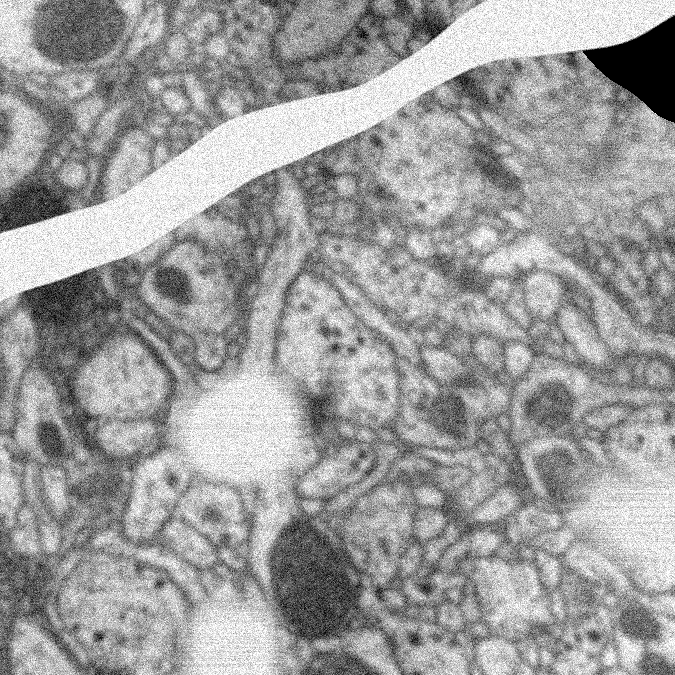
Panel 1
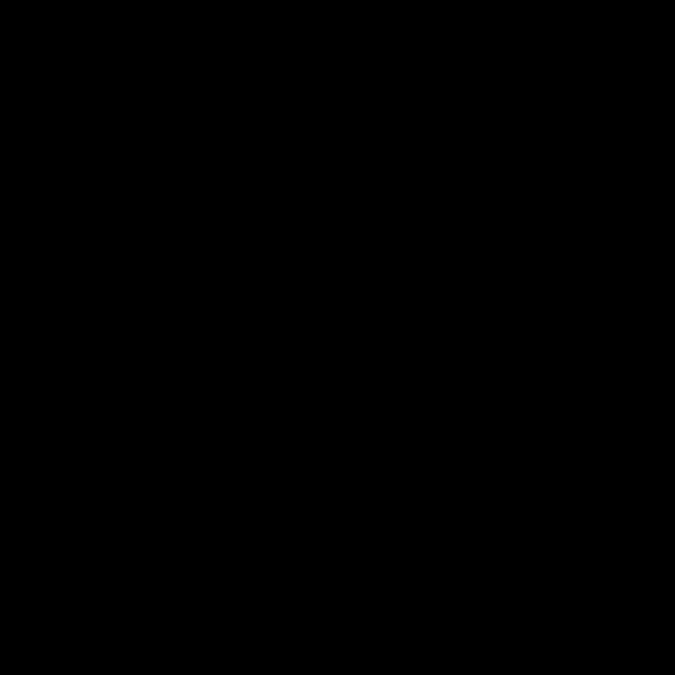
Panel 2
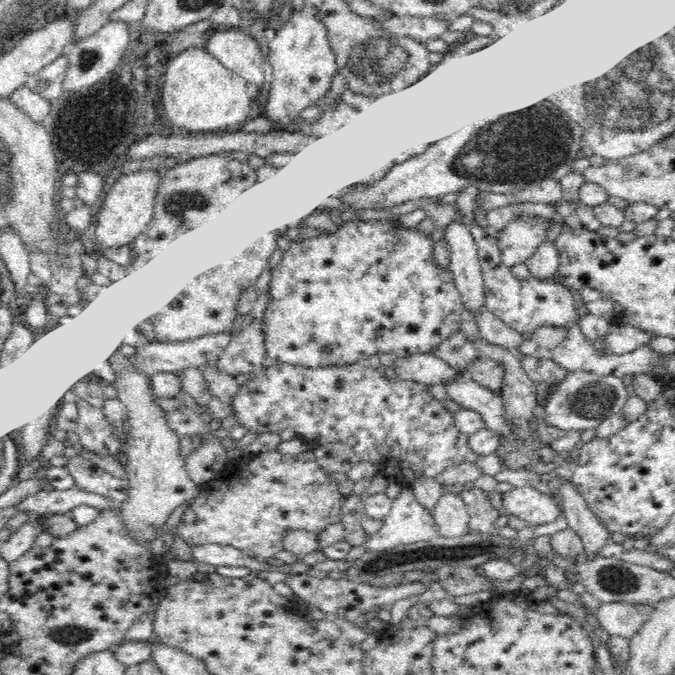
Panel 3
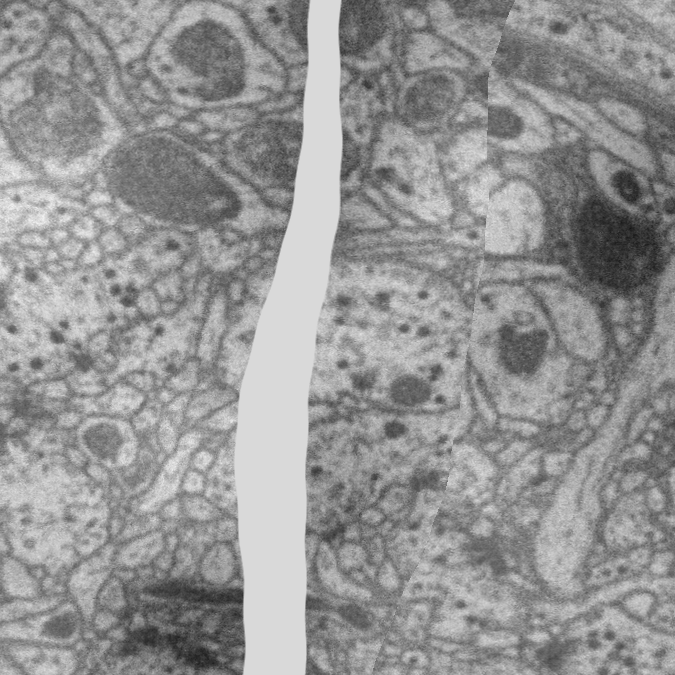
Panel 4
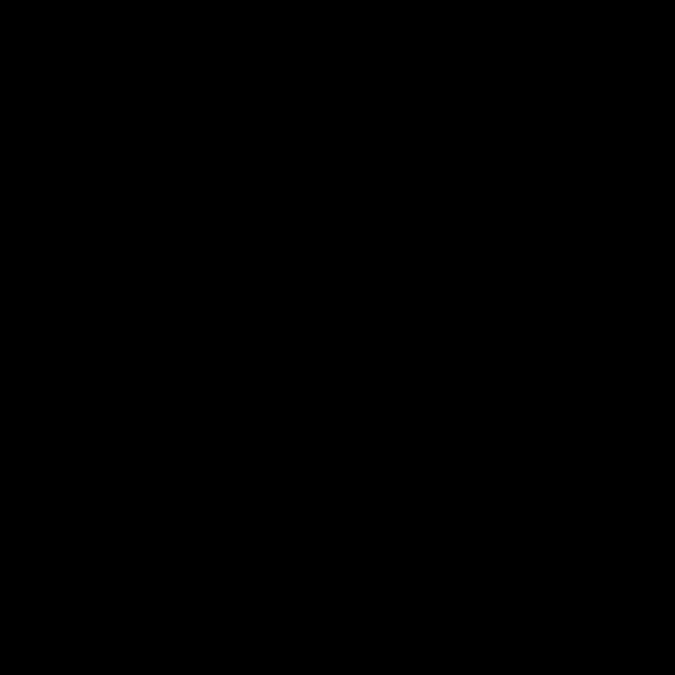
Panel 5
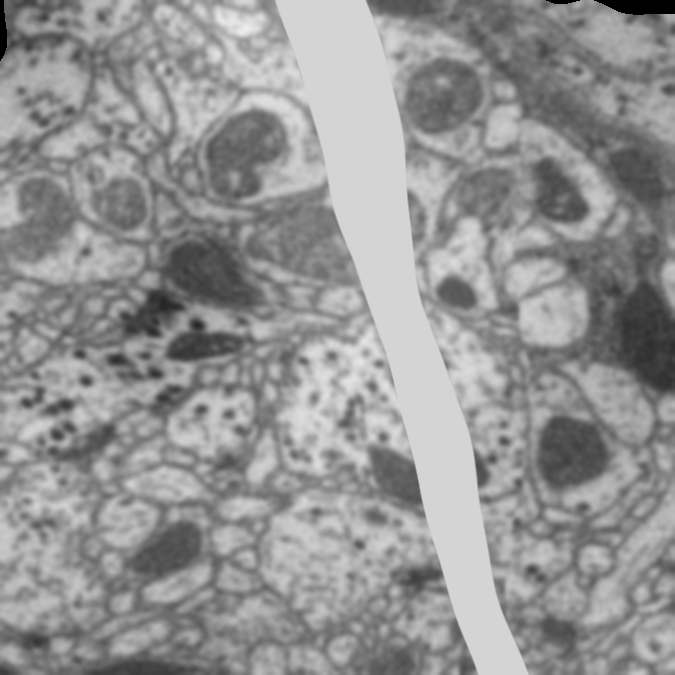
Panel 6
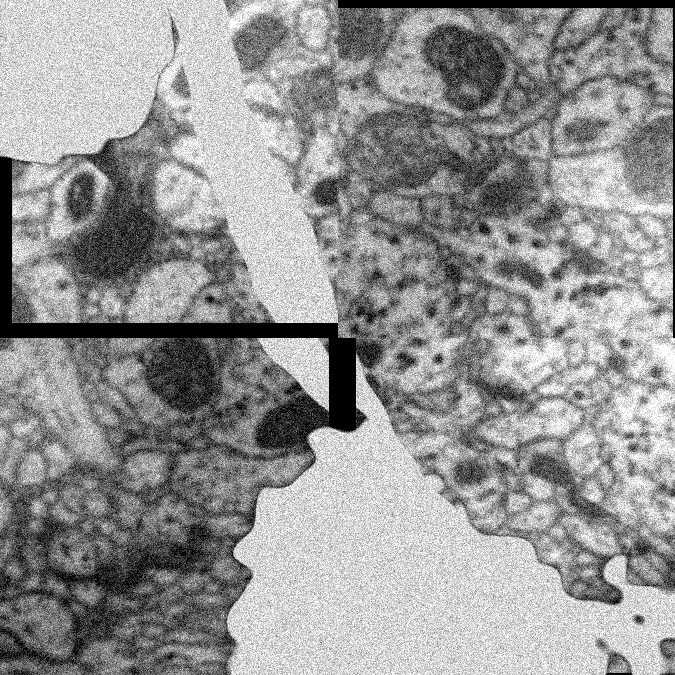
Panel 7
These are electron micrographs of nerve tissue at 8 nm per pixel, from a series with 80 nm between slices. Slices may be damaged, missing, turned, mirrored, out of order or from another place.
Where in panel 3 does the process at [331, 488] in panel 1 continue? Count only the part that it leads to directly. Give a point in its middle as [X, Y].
[465, 266]

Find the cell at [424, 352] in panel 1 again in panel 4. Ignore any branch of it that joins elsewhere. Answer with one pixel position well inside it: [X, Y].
[167, 485]

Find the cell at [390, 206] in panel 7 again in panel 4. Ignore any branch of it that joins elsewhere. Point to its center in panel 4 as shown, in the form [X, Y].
[356, 213]

